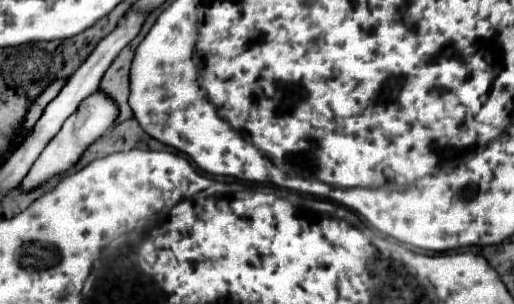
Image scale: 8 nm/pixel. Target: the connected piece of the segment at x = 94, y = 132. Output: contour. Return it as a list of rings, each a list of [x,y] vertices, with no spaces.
[[[97,89],[97,93],[93,93],[93,97],[85,97],[85,101],[81,101],[81,105],[77,107],[77,113],[73,113],[65,119],[61,131],[49,141],[49,145],[37,157],[37,161],[33,163],[29,175],[23,179],[23,187],[33,189],[33,187],[41,185],[43,181],[47,181],[49,177],[53,177],[61,171],[67,171],[73,163],[77,163],[77,159],[81,157],[81,153],[85,151],[87,145],[97,141],[107,129],[111,129],[117,123],[117,117],[119,117],[119,105],[105,91]]]

